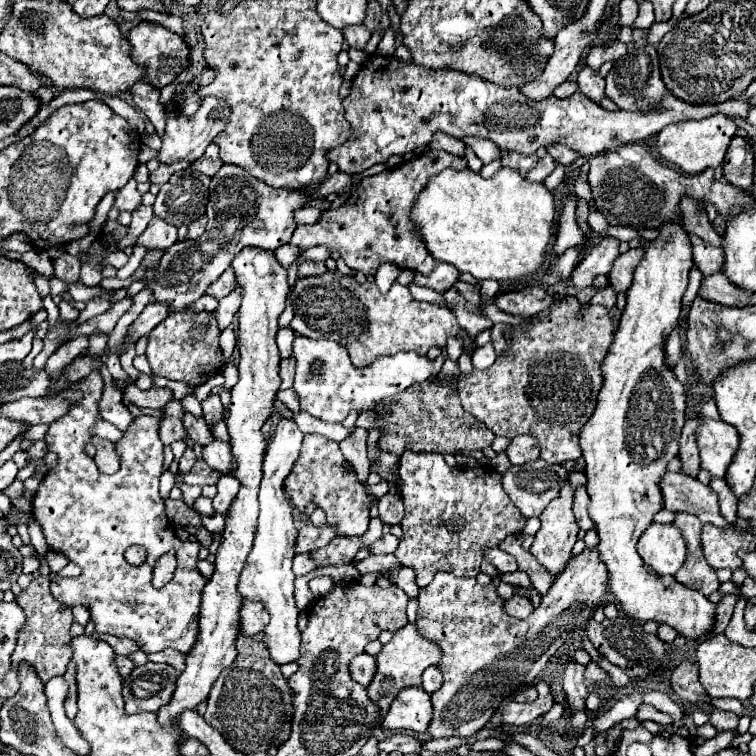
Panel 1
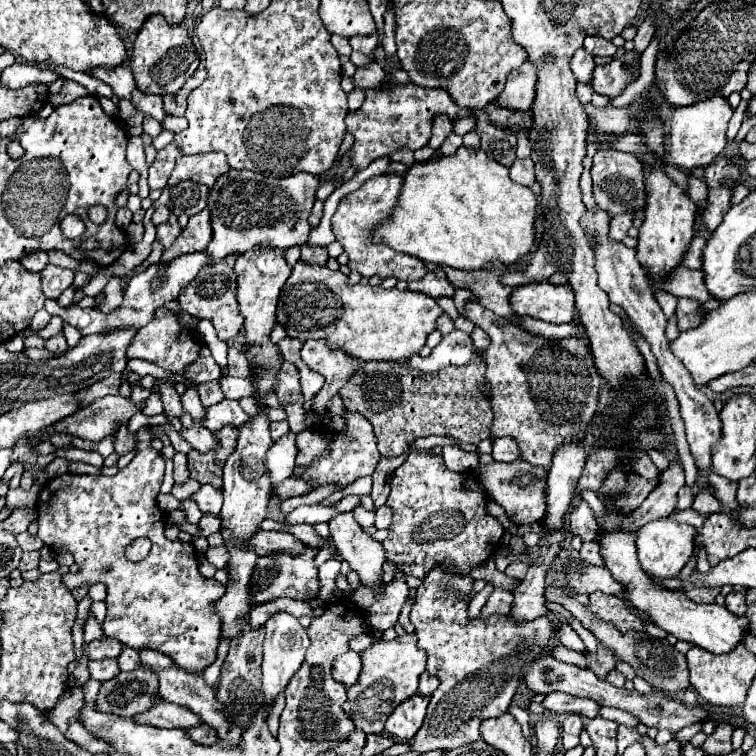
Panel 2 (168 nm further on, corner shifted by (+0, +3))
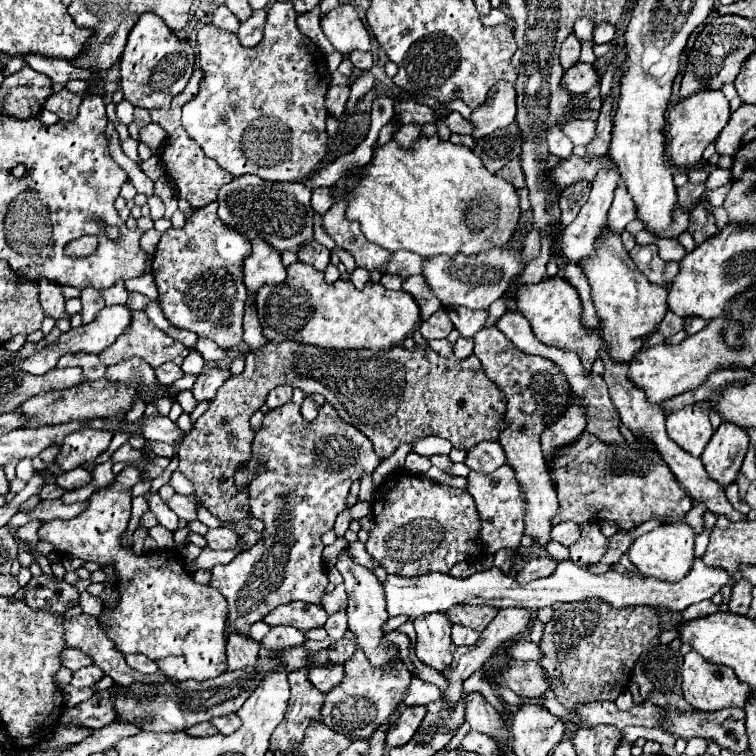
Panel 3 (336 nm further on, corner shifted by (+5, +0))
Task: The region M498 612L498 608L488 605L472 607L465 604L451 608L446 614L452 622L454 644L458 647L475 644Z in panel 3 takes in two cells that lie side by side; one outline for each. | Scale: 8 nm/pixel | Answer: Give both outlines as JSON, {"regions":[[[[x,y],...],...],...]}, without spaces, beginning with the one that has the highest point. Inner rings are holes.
{"regions":[[[[465,604],[451,608],[446,614],[449,620],[451,620],[452,625],[461,624],[481,635],[481,632],[483,632],[485,627],[491,623],[491,620],[497,616],[498,612],[498,608],[488,605],[472,607]]],[[[461,624],[452,625],[452,639],[458,647],[472,645],[479,639],[479,633]]]]}

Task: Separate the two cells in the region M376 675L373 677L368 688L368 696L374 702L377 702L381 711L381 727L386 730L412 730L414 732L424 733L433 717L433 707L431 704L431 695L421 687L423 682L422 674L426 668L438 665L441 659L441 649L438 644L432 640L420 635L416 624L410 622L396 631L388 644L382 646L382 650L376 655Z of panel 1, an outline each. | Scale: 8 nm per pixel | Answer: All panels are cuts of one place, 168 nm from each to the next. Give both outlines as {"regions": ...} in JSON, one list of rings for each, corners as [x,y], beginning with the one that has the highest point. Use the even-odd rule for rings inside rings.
{"regions":[[[[410,622],[396,631],[388,644],[376,655],[376,675],[368,688],[368,696],[380,706],[381,717],[387,714],[393,700],[407,687],[421,687],[422,674],[426,668],[438,665],[441,659],[441,649],[432,640],[420,635],[416,624]]],[[[407,687],[393,700],[387,714],[382,717],[381,727],[424,733],[432,717],[431,695],[422,687]]]]}

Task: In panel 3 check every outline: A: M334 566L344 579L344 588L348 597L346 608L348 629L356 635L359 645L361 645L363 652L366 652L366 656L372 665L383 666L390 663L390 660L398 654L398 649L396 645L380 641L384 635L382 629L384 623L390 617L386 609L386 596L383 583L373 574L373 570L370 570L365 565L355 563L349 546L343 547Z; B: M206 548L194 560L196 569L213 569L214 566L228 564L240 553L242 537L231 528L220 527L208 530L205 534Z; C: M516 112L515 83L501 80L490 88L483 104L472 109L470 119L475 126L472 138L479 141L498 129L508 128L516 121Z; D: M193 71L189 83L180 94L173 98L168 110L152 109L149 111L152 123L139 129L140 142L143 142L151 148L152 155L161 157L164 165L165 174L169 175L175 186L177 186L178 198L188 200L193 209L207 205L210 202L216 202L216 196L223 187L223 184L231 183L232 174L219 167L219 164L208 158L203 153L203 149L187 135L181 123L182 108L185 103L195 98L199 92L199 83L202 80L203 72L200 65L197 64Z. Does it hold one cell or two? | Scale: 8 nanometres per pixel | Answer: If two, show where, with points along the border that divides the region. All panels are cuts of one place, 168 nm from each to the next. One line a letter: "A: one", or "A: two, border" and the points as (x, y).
A: one
B: two, border (207, 547), (219, 550), (238, 549)
C: one
D: two, border (152, 123), (157, 123), (167, 135), (167, 140), (160, 156)

